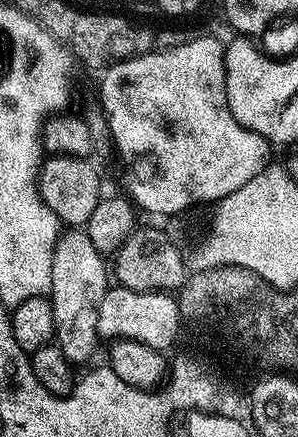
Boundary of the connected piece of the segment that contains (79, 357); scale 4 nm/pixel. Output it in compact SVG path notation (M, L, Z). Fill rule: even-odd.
M70 228L65 232L59 233L58 243L54 245L52 252L52 284L50 285L50 307L54 309L54 338L56 345L68 356L68 360L75 364L86 362L94 354L94 349L100 345L98 336L98 325L96 316L100 308L100 300L104 300L108 283L108 262L100 252L96 252L96 247L92 240L88 240L85 229Z

